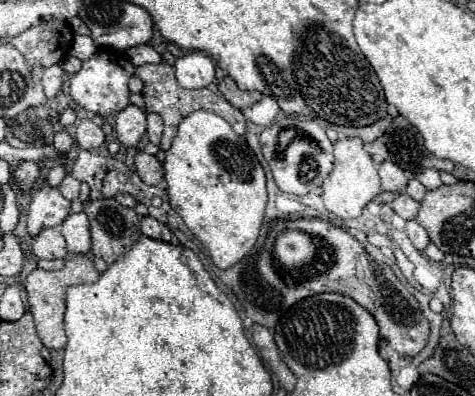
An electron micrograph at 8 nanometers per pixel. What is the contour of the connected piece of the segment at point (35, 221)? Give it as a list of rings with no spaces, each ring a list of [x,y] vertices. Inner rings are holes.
[[[43,184],[33,192],[33,200],[27,212],[27,230],[31,236],[35,236],[43,228],[59,226],[69,212],[71,202],[61,194],[61,190]]]

